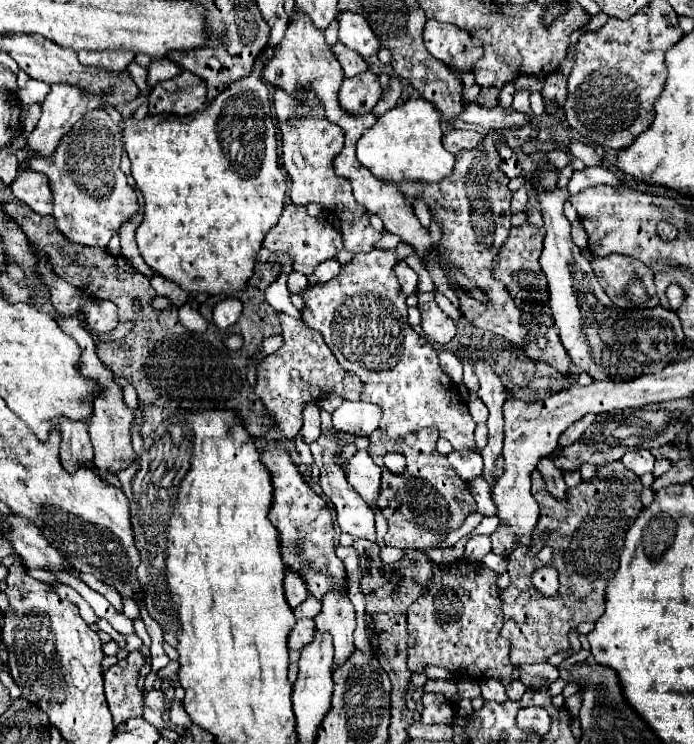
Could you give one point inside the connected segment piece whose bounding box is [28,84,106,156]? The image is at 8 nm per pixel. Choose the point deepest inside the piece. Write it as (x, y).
(65, 105)

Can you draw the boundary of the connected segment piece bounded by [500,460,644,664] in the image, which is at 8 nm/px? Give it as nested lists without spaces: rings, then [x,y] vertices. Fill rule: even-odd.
[[[622,460],[610,462],[606,466],[598,466],[594,478],[582,480],[578,486],[568,488],[566,500],[556,500],[546,490],[546,482],[544,482],[542,474],[538,470],[532,472],[532,496],[540,504],[540,518],[538,518],[538,524],[536,524],[534,534],[532,534],[532,544],[526,546],[526,544],[516,542],[514,550],[508,556],[508,574],[510,574],[512,584],[504,590],[504,598],[502,598],[504,626],[500,630],[500,636],[510,642],[510,662],[512,664],[546,662],[548,656],[552,656],[560,650],[568,650],[568,646],[570,646],[568,632],[572,628],[576,628],[580,622],[596,622],[604,614],[608,578],[616,574],[620,552],[624,548],[624,536],[626,536],[628,528],[634,524],[634,520],[638,518],[640,510],[644,508],[642,500],[640,500],[640,492],[642,492],[640,476],[636,476],[632,470],[628,470],[622,464]],[[544,528],[550,530],[552,540],[546,540],[546,544],[554,550],[554,556],[552,556],[550,564],[554,564],[554,568],[560,572],[560,588],[554,596],[538,598],[540,594],[532,586],[530,576],[536,568],[544,566],[538,560],[538,552],[544,546],[544,542],[540,540],[540,530],[544,530]]]

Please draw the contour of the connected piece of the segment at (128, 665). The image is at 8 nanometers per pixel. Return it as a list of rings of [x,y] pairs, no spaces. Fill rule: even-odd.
[[[136,650],[136,652],[130,652],[128,658],[120,660],[118,664],[114,664],[104,672],[106,700],[116,726],[134,716],[144,714],[146,690],[138,688],[138,678],[140,678],[144,660],[146,658]]]

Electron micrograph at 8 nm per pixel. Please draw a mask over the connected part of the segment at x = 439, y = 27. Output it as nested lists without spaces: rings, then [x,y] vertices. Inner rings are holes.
[[[434,18],[424,24],[424,44],[434,58],[454,66],[458,72],[472,70],[472,64],[482,58],[482,50],[472,50],[472,36],[466,30]]]

